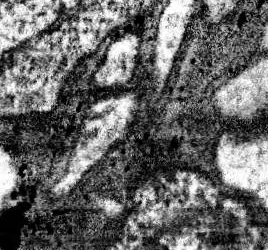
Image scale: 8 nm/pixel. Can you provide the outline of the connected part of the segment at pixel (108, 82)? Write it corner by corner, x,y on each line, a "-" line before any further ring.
126,32
124,36
116,38
108,46
102,64
98,64
96,72
92,74
90,84
98,90
122,88
134,74
138,62
138,46
140,38
136,32

